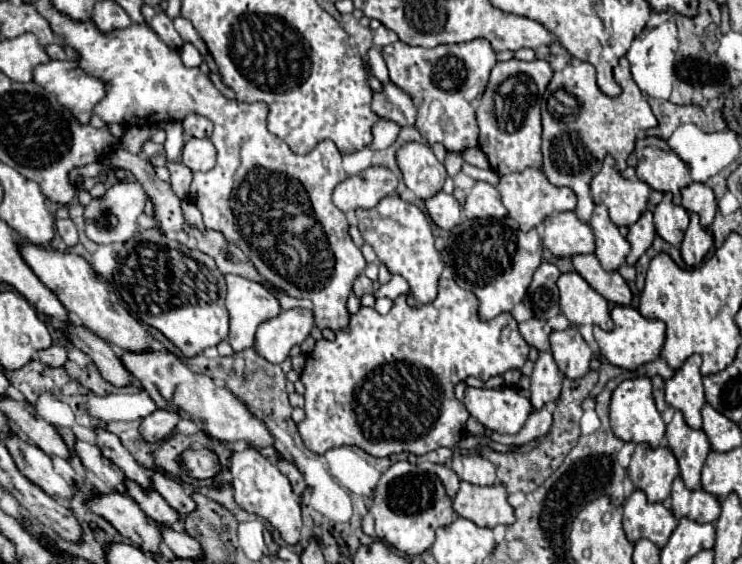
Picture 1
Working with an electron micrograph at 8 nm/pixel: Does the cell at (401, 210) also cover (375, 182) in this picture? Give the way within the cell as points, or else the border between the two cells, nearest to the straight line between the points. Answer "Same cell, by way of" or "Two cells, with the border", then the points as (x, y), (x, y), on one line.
Two cells, with the border (355, 213), (357, 209), (372, 209), (383, 197), (398, 192)

